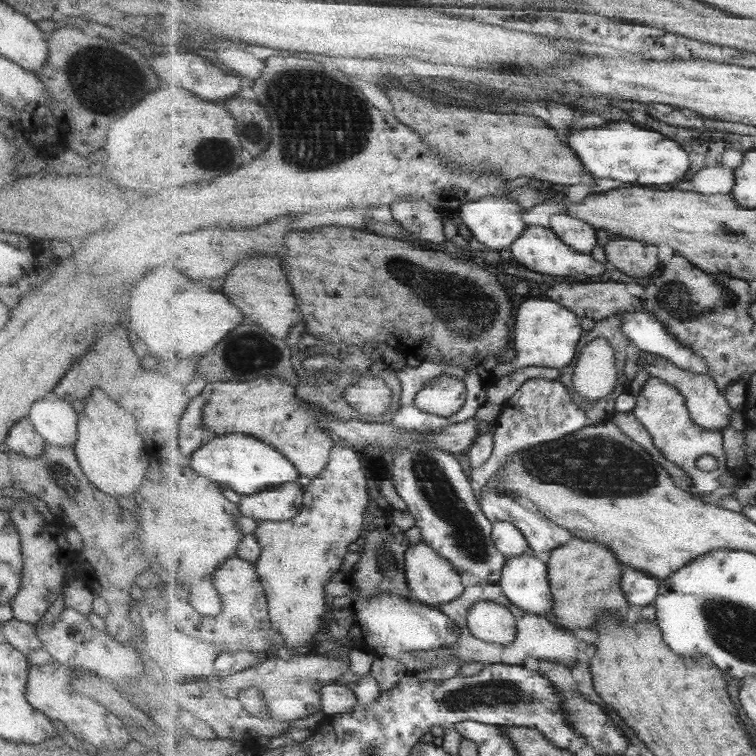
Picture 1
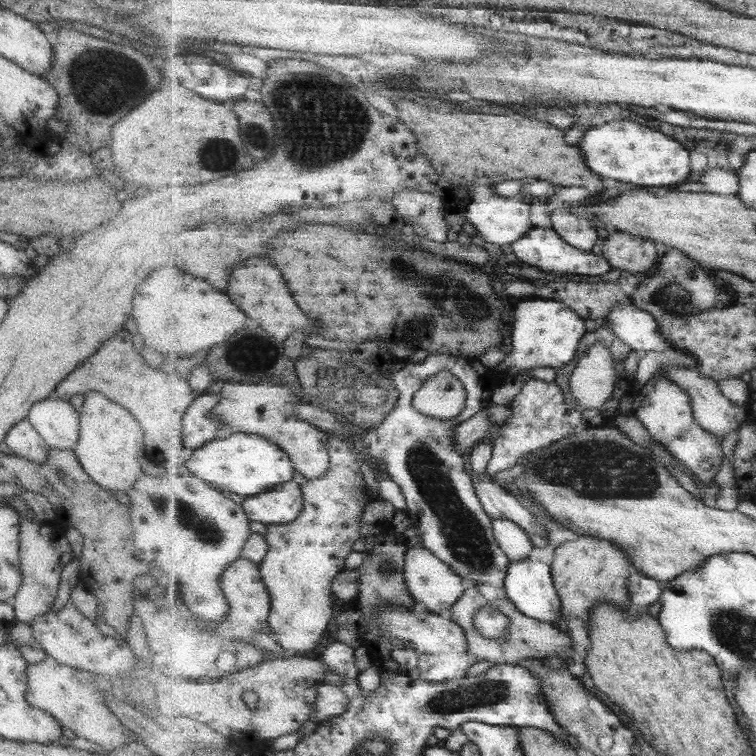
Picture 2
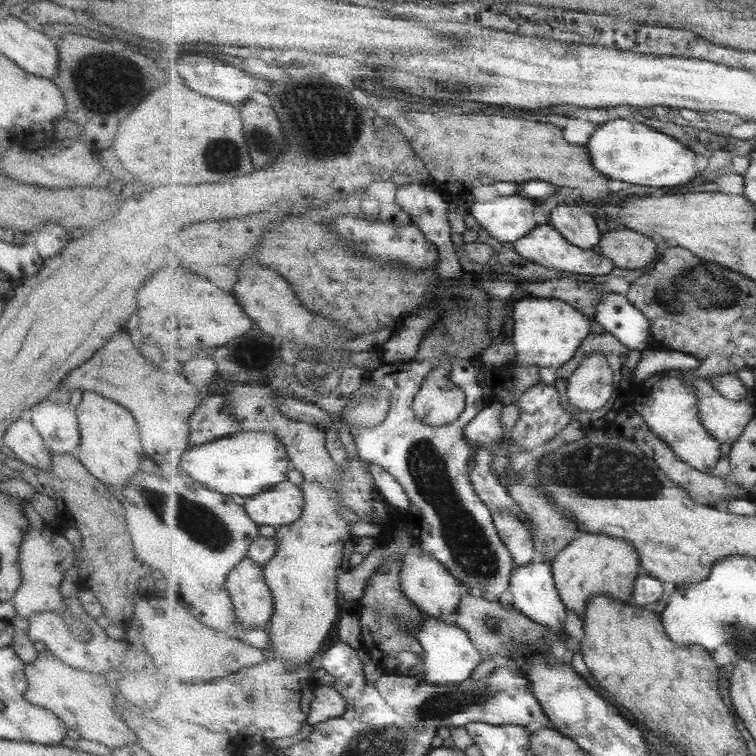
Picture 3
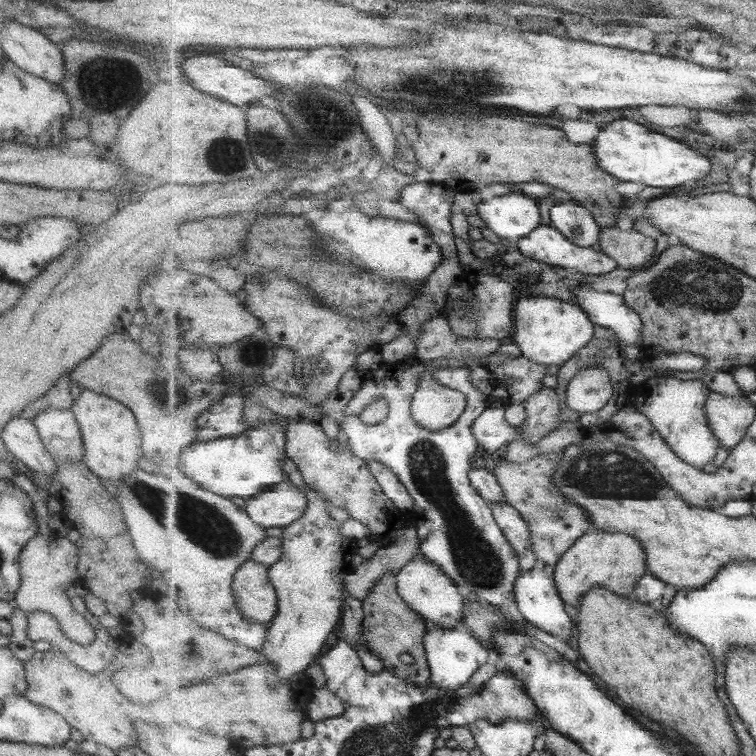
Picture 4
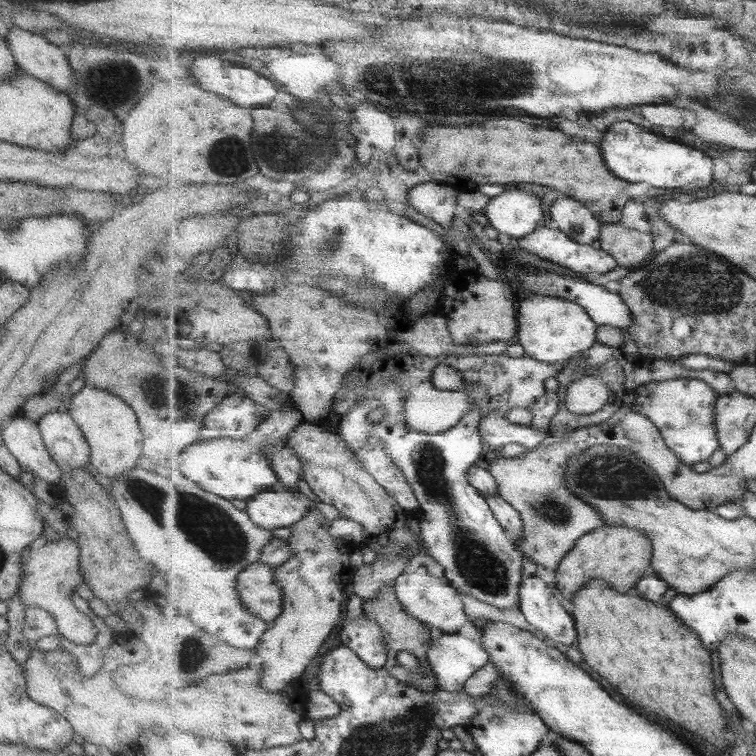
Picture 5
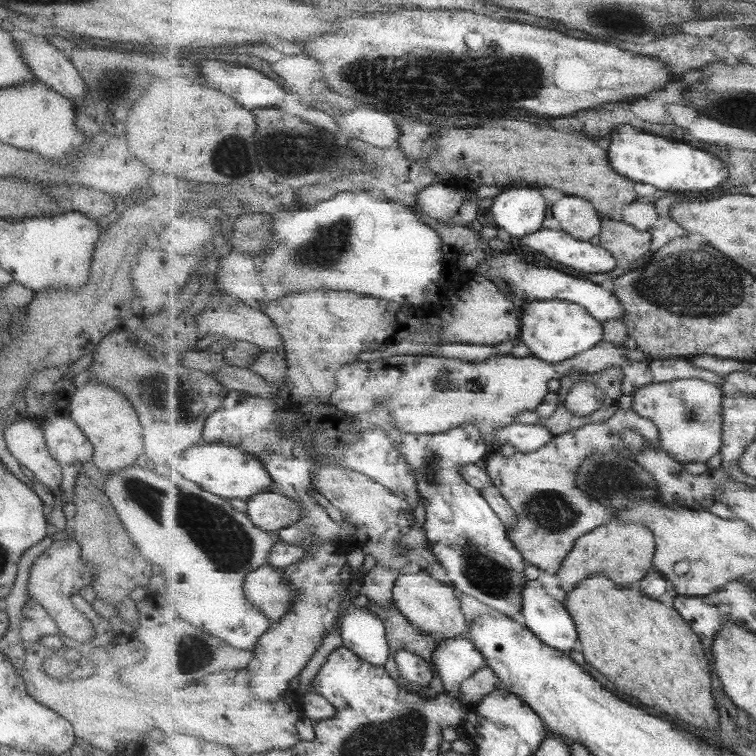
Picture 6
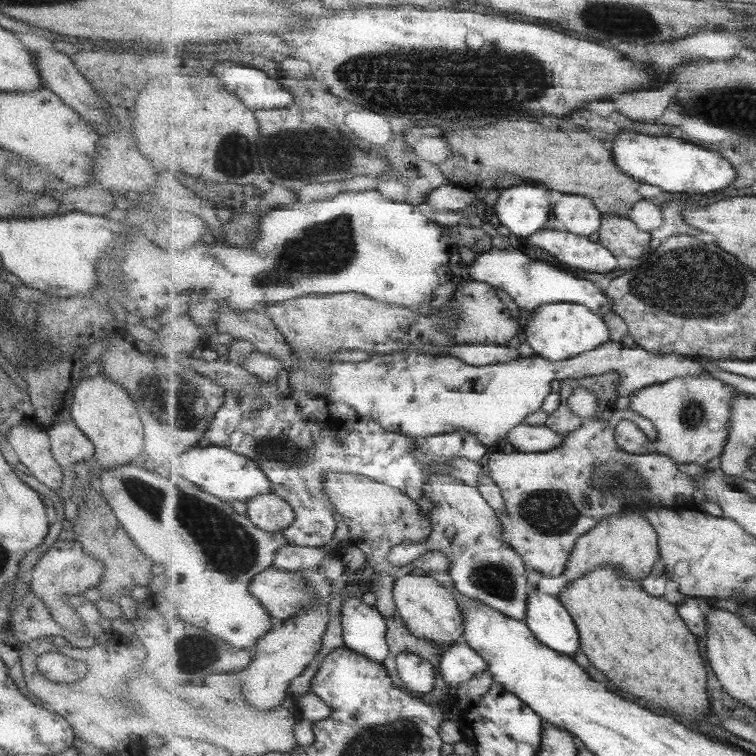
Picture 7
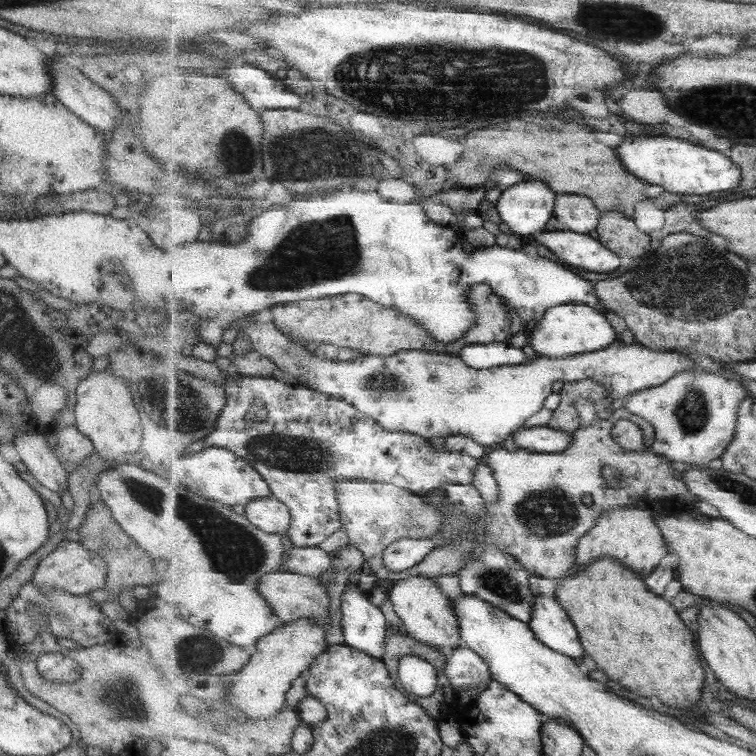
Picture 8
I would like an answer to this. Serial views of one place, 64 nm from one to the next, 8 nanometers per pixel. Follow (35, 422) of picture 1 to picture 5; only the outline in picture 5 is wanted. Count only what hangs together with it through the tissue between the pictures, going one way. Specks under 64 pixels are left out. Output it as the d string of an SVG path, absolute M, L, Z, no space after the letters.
M67 411L47 412L36 423L44 447L61 473L77 467L88 467L89 445Z

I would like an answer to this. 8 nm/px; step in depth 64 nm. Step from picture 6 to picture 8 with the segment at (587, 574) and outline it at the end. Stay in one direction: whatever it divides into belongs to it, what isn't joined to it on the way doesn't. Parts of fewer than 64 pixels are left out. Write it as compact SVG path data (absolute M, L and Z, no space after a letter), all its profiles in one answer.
M634 505L603 514L594 528L579 539L575 573L592 562L611 557L623 563L643 579L651 576L651 573L659 566L659 562L669 553L666 539L659 530L654 514L654 511L640 509Z

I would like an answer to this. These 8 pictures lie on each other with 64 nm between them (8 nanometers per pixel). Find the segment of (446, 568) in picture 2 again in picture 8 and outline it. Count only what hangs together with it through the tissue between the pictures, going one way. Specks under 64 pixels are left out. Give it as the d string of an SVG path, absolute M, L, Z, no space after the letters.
M415 576L394 582L390 599L411 638L447 652L464 644L454 602L439 588L435 579Z

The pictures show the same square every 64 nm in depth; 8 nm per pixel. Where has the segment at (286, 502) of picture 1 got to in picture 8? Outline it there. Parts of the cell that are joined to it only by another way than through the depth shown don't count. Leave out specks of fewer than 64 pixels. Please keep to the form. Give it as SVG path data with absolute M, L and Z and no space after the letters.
M259 497L245 506L247 516L255 526L271 534L285 533L291 524L290 508L277 497Z

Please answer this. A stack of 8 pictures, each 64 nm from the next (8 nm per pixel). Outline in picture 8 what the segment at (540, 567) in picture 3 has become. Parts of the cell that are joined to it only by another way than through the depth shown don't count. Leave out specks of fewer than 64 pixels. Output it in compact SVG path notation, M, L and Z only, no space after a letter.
M555 596L535 597L533 618L528 626L543 644L561 654L579 660L587 655L570 614Z

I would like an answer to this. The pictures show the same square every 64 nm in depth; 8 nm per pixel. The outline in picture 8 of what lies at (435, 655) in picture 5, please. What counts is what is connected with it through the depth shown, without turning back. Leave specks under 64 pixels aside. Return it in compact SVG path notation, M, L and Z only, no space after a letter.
M464 644L448 652L445 670L457 692L472 689L480 682L493 680L488 662Z

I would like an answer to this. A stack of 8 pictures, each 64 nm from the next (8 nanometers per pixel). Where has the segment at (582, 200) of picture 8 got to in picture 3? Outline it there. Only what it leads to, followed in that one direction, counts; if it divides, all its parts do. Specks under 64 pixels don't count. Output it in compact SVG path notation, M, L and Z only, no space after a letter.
M560 202L551 210L550 222L569 242L583 250L591 250L602 241L597 220L581 208Z

